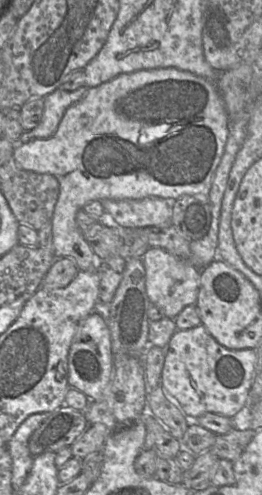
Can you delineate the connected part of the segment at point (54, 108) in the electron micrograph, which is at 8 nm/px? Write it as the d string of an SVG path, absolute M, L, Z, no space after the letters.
M86 86L75 91L65 91L59 88L47 95L44 98L44 109L40 123L31 131L24 131L19 143L51 137L56 132L66 110L80 101L88 89Z

